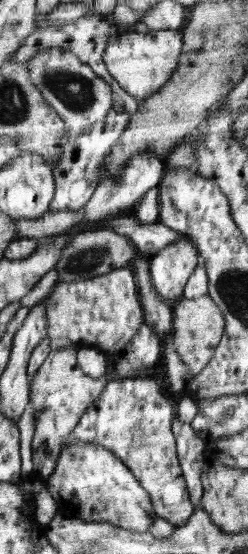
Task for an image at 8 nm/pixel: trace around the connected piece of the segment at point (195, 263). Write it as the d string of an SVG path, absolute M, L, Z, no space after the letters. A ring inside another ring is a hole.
M188 235L151 257L152 283L156 292L174 305L183 298L185 286L202 264L200 245Z

